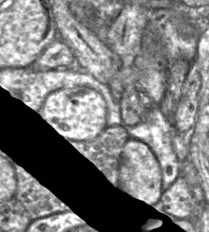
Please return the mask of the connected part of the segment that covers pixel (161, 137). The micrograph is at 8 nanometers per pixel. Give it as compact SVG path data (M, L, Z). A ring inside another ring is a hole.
M152 106L146 111L145 120L134 126L125 127L129 138L146 144L156 157L161 170L161 194L181 175L181 162L172 148L172 136L176 132L160 111Z

